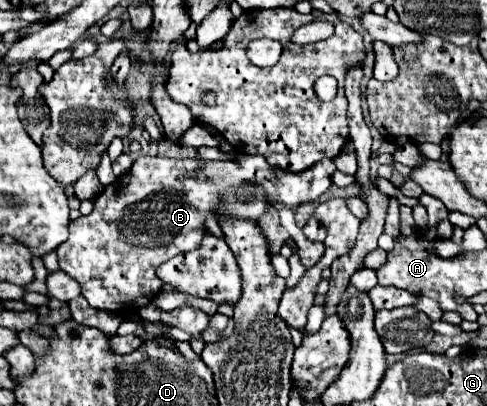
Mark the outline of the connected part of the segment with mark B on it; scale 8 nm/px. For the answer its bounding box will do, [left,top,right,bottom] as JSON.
[56,153,336,315]

